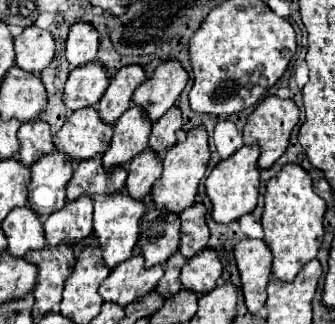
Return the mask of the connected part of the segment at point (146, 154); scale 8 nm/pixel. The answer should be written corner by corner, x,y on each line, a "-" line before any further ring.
144,150
128,164
128,178
126,178
126,192
134,200
144,200
150,194
154,182
160,178
160,154
152,150

